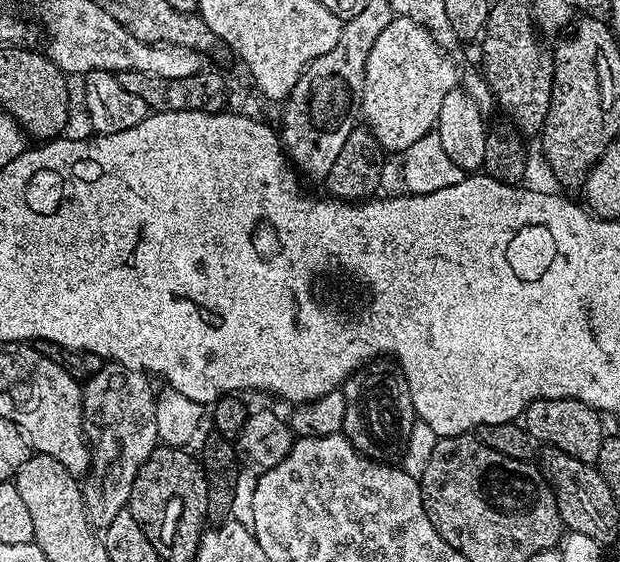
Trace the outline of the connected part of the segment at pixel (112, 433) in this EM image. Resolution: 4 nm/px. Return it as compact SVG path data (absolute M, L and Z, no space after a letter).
M102 365L85 380L82 387L82 425L88 429L88 446L92 452L92 466L81 484L82 501L86 506L86 516L95 529L104 529L112 525L116 513L127 510L132 481L136 481L140 465L144 465L144 461L148 461L155 447L159 446L156 387L150 383L153 383L151 376L143 372L130 371L117 365Z

